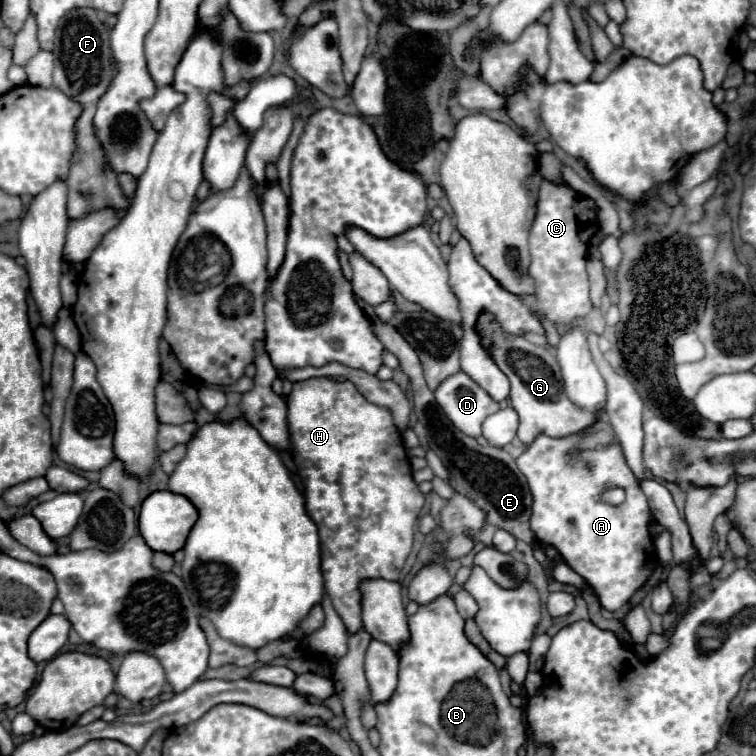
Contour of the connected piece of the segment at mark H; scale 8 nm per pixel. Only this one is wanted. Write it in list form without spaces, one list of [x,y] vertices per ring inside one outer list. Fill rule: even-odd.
[[[315,377],[295,383],[287,399],[287,425],[291,455],[307,491],[305,507],[309,517],[319,527],[325,591],[345,627],[355,633],[355,629],[361,629],[359,583],[365,579],[399,579],[405,559],[413,547],[413,527],[419,519],[425,497],[411,477],[411,465],[401,433],[393,425],[391,411],[369,403],[351,381]]]

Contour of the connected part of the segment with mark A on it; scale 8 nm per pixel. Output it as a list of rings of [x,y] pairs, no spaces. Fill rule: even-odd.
[[[599,419],[599,425],[603,425],[603,433],[591,433],[591,437],[587,437],[587,433],[583,433],[583,437],[563,437],[559,441],[547,435],[537,437],[533,445],[529,445],[527,451],[517,459],[517,465],[521,473],[527,477],[533,495],[531,529],[535,531],[537,541],[555,547],[563,561],[587,579],[589,587],[595,589],[605,609],[619,611],[653,573],[657,565],[657,553],[649,533],[651,511],[647,505],[647,497],[643,497],[643,491],[639,489],[635,475],[627,467],[621,445],[615,441],[611,425],[603,419]],[[607,487],[625,489],[625,501],[621,505],[603,503],[601,491]]]

